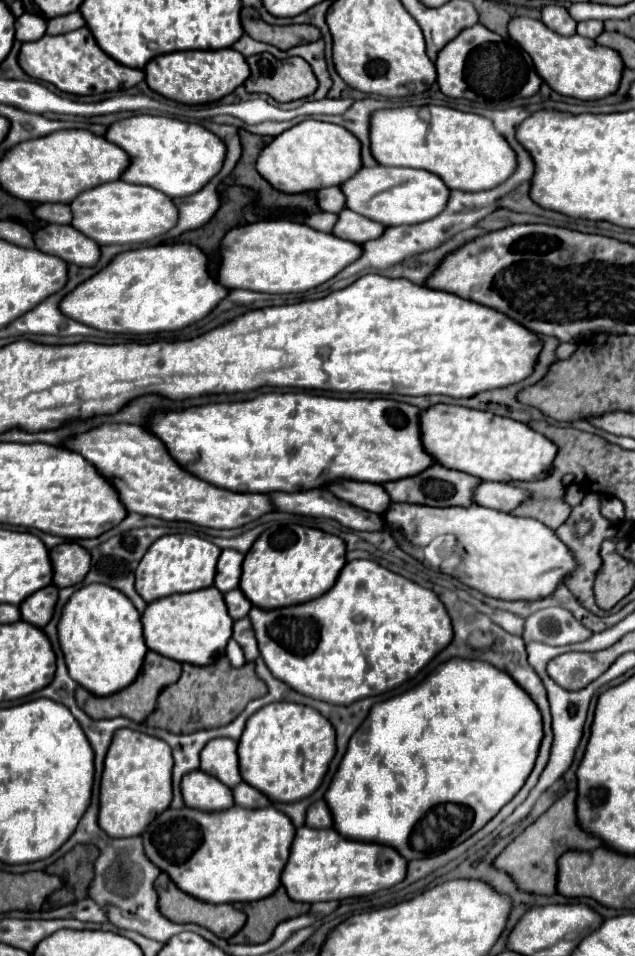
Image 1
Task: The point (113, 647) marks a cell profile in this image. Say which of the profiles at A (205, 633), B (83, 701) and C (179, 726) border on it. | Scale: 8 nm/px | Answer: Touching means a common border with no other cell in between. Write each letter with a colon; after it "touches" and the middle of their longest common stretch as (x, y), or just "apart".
A: touches (142, 633)
B: touches (120, 689)
C: apart

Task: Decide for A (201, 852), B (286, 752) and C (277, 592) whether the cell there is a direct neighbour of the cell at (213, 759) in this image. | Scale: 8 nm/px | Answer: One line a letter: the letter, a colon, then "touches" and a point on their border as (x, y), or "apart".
A: apart
B: touches (238, 761)
C: apart

